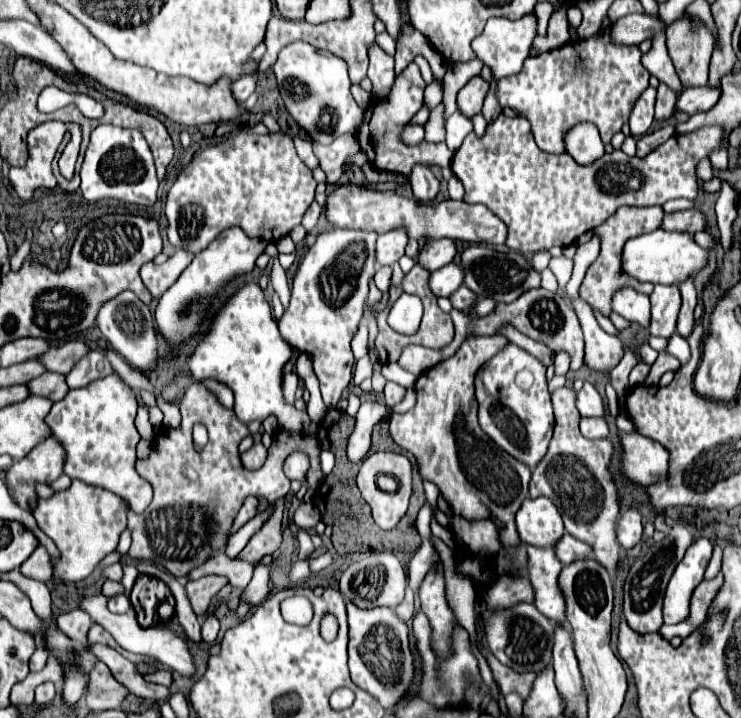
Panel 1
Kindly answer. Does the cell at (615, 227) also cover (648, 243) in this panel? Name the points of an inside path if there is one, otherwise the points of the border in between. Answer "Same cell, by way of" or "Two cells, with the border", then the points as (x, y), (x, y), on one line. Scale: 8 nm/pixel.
Two cells, with the border (655, 285), (650, 282), (641, 282), (634, 276), (627, 274), (623, 270), (622, 255), (624, 245), (631, 238), (642, 236), (662, 227)

